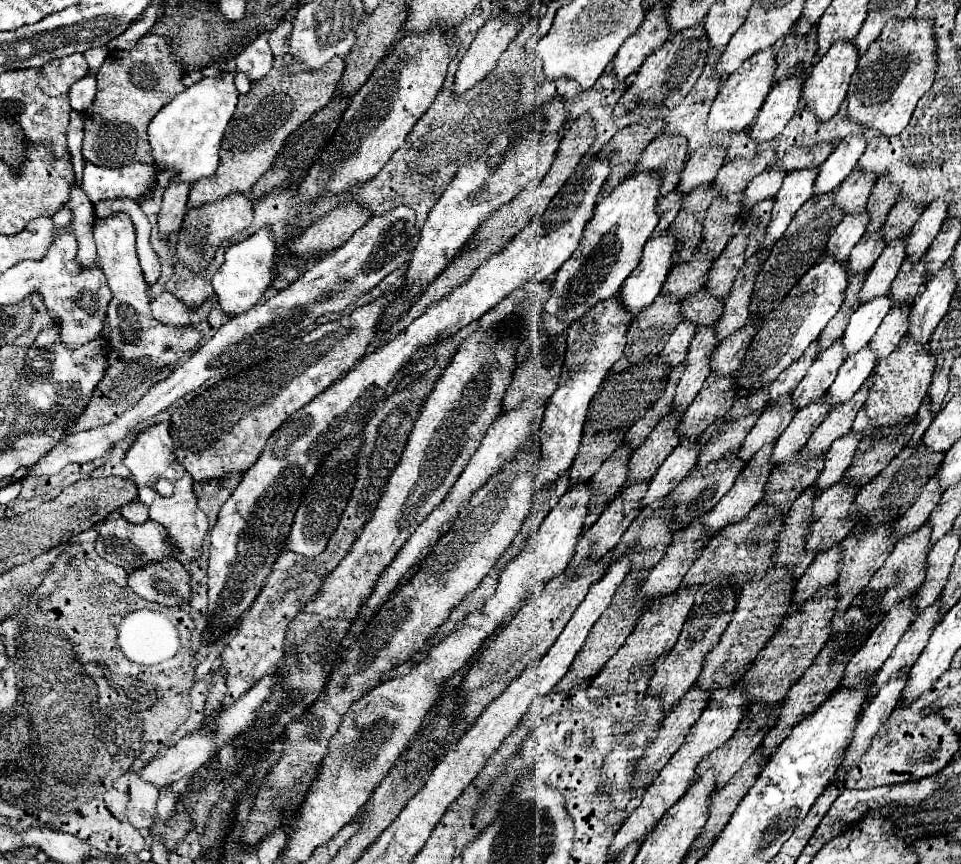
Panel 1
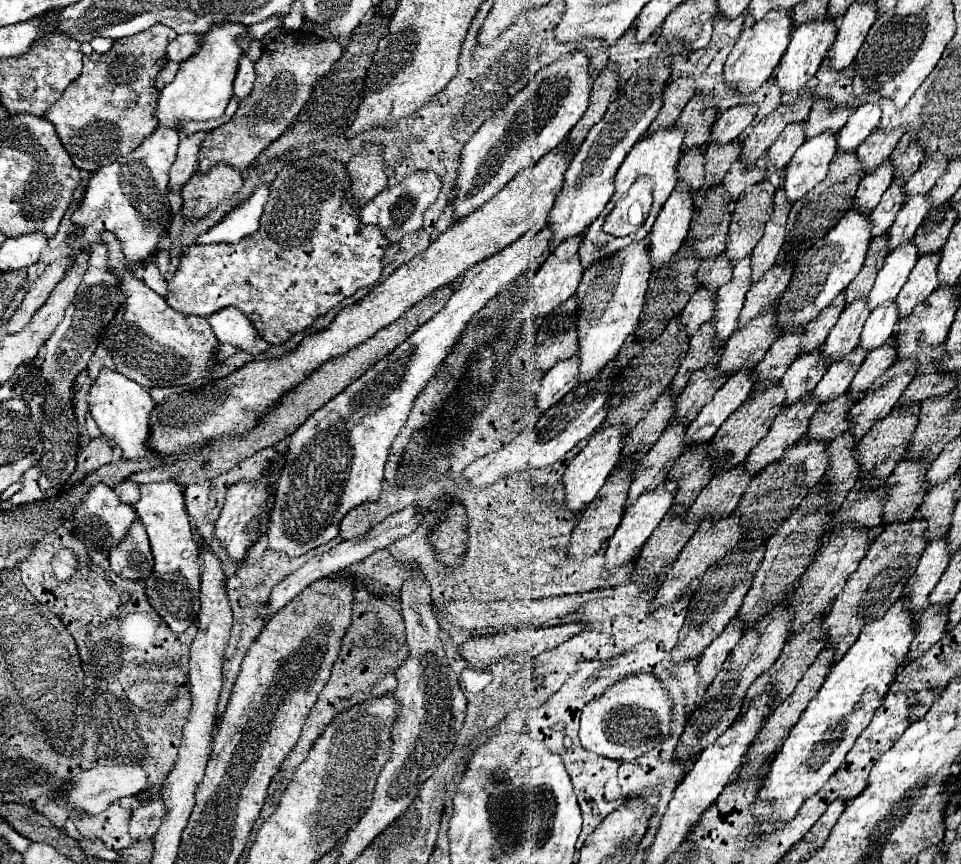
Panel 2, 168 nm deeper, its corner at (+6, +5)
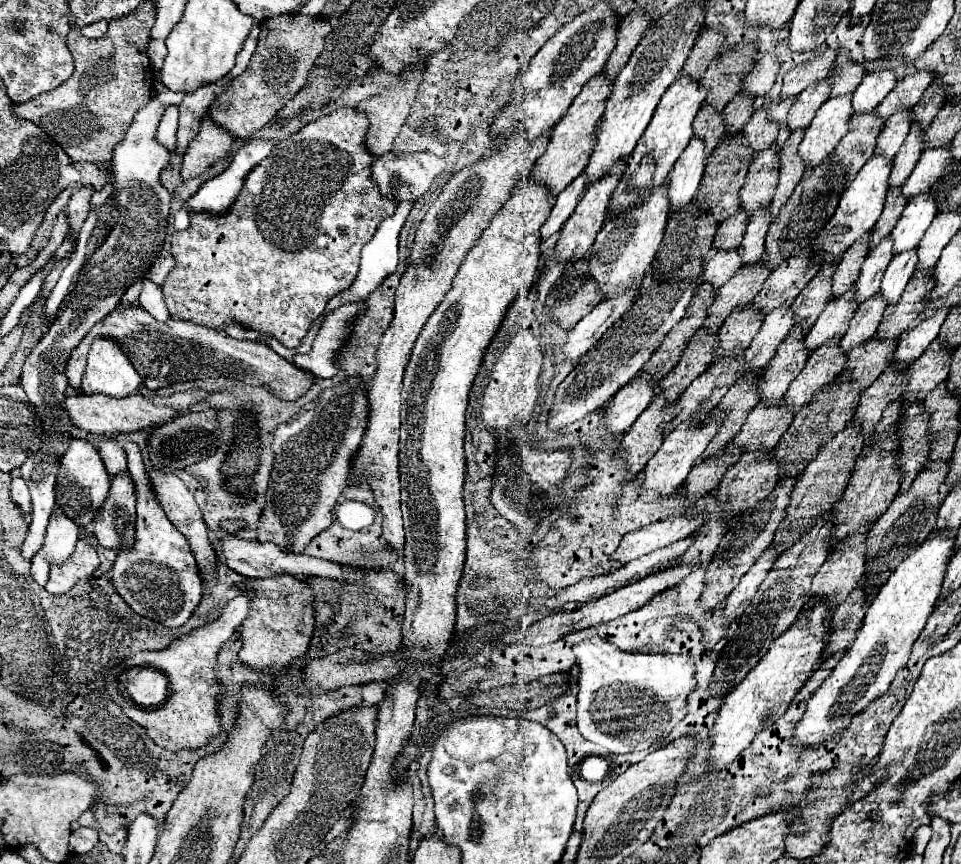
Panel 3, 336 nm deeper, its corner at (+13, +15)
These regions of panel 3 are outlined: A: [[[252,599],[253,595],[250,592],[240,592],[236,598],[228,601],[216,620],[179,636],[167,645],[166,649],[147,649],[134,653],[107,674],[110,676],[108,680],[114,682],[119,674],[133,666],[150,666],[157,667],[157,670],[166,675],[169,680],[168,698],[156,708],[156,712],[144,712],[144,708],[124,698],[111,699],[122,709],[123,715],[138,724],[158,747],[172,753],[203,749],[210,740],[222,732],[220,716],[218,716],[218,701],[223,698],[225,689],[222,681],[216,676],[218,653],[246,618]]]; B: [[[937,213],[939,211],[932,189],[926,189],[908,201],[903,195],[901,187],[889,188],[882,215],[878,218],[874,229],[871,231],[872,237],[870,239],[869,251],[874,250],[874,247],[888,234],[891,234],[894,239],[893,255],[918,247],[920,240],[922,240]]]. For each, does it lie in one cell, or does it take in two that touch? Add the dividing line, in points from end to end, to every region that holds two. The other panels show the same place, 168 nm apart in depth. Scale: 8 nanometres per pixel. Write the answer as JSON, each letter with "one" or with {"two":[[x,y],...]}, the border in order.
{"A":"one","B":{"two":[[908,201],[900,217],[891,233]]}}

